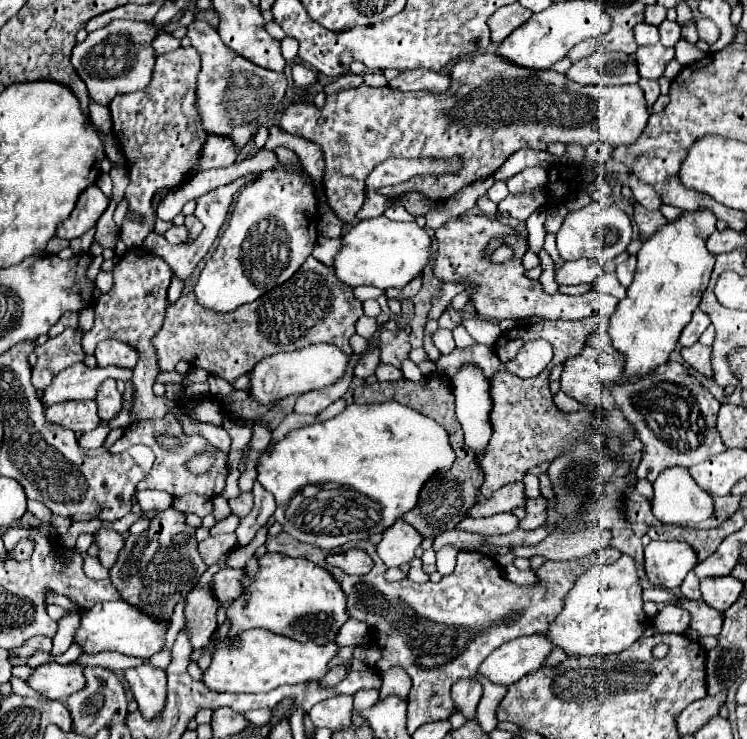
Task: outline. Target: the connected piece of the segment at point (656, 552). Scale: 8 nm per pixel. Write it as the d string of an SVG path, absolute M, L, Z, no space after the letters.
M650 542L644 548L644 558L646 558L646 574L648 574L650 582L664 586L664 588L680 586L682 580L686 578L686 574L690 570L694 570L696 564L700 562L694 548L686 542Z

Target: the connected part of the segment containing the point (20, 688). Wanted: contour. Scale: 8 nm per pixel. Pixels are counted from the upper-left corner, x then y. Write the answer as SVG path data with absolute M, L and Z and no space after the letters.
M10 678L10 682L12 682L12 688L14 688L14 692L18 694L18 696L26 696L26 698L46 698L46 696L42 696L40 692L36 692L36 690L32 690L24 680L18 680L18 678Z

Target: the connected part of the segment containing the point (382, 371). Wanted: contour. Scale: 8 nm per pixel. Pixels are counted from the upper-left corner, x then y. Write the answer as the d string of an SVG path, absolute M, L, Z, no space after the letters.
M380 364L376 370L376 376L378 376L378 380L402 380L404 378L400 368L394 368L388 364Z

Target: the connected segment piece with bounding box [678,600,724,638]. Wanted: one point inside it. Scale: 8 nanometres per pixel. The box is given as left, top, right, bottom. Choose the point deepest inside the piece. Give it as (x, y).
(707, 621)

